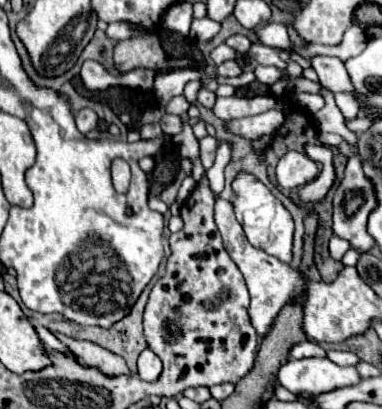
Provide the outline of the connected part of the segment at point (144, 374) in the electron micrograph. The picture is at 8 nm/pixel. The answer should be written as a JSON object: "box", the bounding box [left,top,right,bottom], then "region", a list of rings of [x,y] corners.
{"box":[139,348,161,382],"region":[[[145,348],[141,354],[139,354],[139,378],[141,380],[147,380],[147,382],[155,382],[159,376],[161,376],[161,360],[155,352],[151,352],[149,348]]]}

